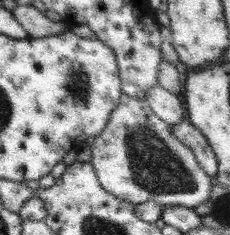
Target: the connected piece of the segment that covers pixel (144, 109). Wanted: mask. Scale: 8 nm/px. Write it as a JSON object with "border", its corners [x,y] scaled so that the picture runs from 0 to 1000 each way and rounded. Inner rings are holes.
{"border":[[[535,396],[457,553],[409,587],[396,694],[439,791],[509,843],[591,868],[635,855],[713,877],[822,881],[883,872],[926,791],[822,634],[743,562],[739,532],[665,485],[648,438]]]}

